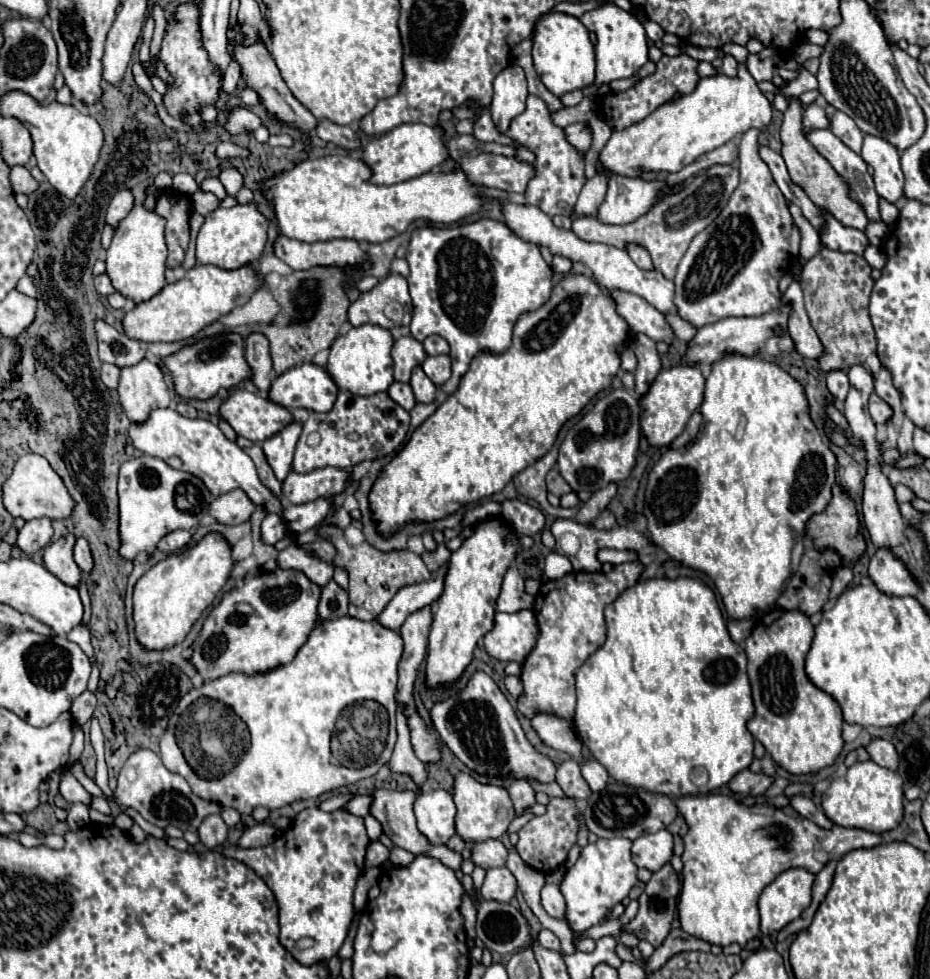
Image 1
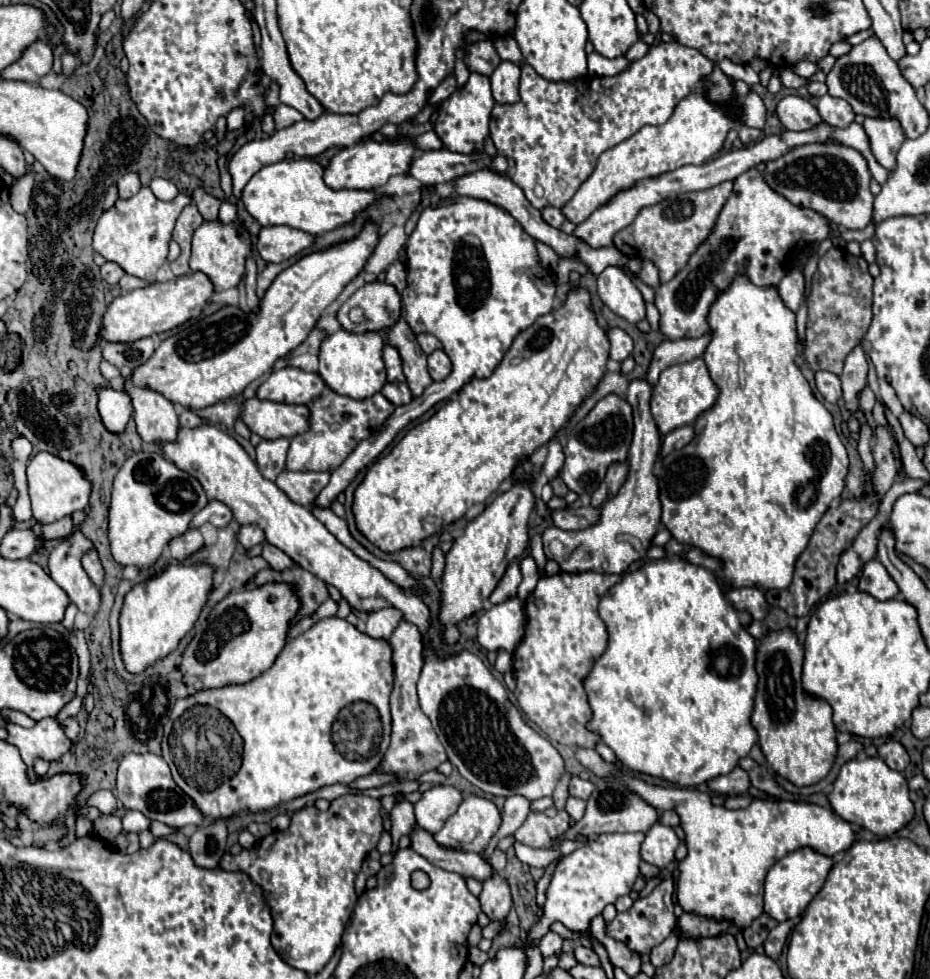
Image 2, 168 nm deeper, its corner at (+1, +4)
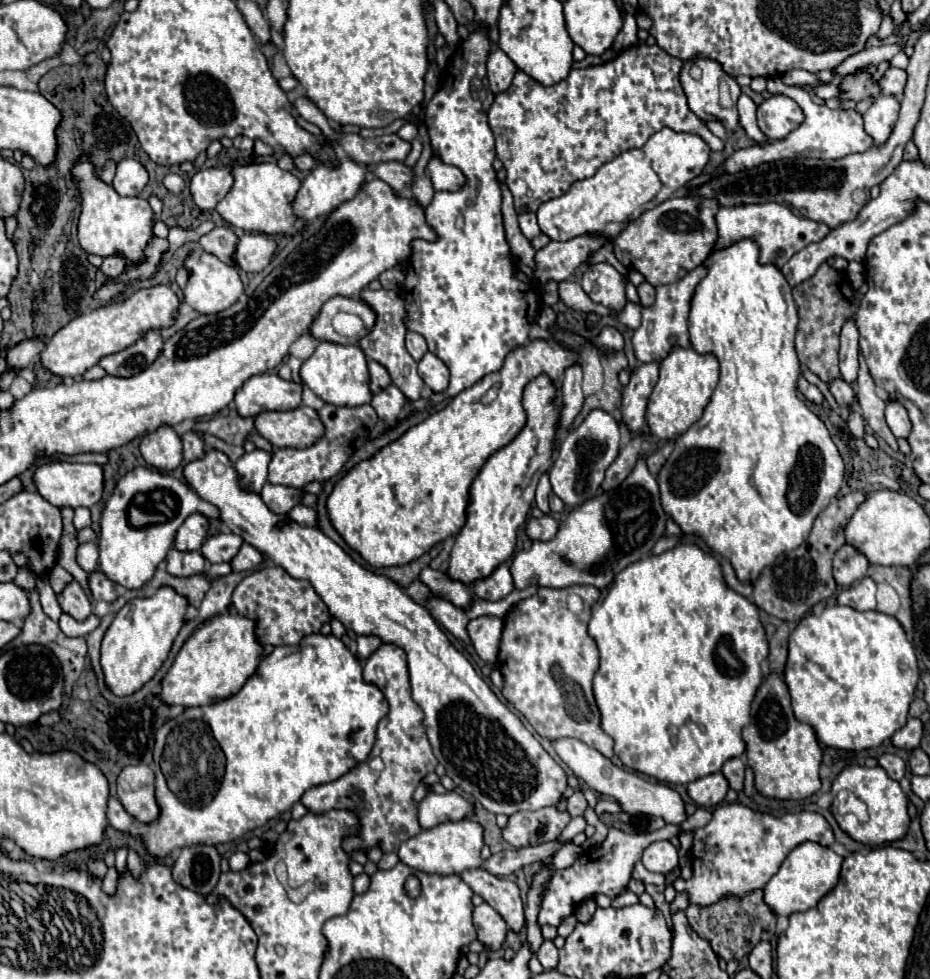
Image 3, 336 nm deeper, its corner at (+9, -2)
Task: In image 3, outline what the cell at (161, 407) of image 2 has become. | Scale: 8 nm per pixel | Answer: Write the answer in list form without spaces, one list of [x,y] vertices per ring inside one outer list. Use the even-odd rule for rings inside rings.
[[[160,427],[140,441],[140,453],[158,471],[174,471],[182,465],[182,441],[172,427]]]

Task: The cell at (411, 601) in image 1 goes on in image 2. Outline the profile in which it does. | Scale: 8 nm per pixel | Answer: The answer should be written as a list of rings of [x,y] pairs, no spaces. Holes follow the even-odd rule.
[[[384,607],[378,609],[374,613],[368,615],[368,623],[366,623],[366,633],[370,637],[382,637],[388,639],[392,635],[392,631],[396,629],[396,625],[402,619],[402,611],[398,611],[396,607]]]

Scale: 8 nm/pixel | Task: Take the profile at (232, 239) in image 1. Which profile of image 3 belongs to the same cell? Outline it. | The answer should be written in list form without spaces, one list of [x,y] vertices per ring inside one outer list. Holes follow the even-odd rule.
[[[194,249],[194,253],[186,259],[186,267],[190,269],[190,281],[184,289],[184,301],[202,315],[214,315],[228,309],[244,291],[238,271],[202,249]]]

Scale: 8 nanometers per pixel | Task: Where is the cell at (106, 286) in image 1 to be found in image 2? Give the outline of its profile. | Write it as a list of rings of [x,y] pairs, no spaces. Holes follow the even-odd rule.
[[[106,261],[102,267],[100,267],[100,273],[102,273],[102,279],[108,281],[110,285],[116,285],[120,281],[120,277],[124,275],[124,271],[116,265],[116,263],[110,263]]]

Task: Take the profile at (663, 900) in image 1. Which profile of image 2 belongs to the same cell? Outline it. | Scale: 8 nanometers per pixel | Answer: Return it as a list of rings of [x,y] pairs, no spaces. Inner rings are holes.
[[[670,877],[662,879],[646,899],[634,901],[632,909],[628,909],[624,913],[618,913],[616,919],[606,927],[606,935],[610,935],[618,941],[624,941],[636,953],[646,953],[648,955],[650,949],[660,945],[672,933],[672,929],[676,925],[672,893],[674,893],[674,881]]]

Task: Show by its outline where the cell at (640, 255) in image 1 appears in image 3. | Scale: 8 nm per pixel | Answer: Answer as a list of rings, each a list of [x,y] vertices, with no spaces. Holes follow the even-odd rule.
[[[642,283],[638,287],[638,295],[640,295],[640,305],[642,307],[650,307],[654,303],[654,299],[656,299],[656,291],[654,291],[654,287],[650,283]]]

